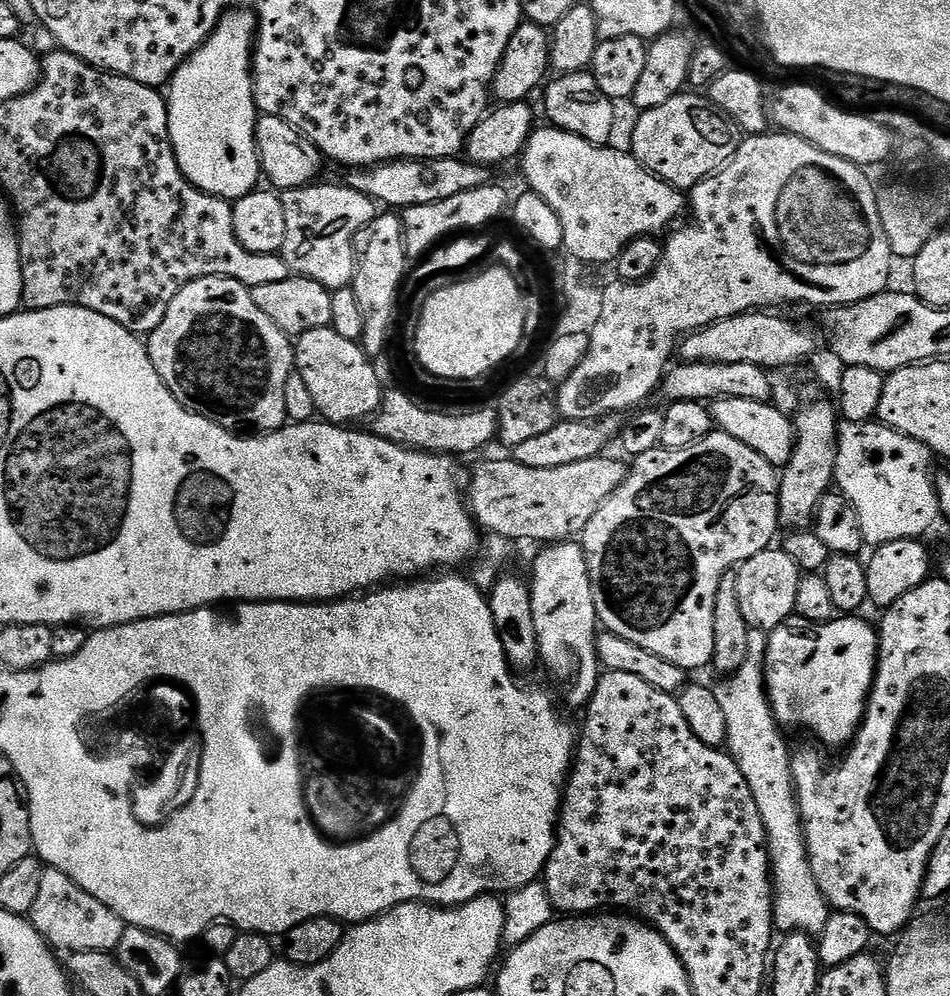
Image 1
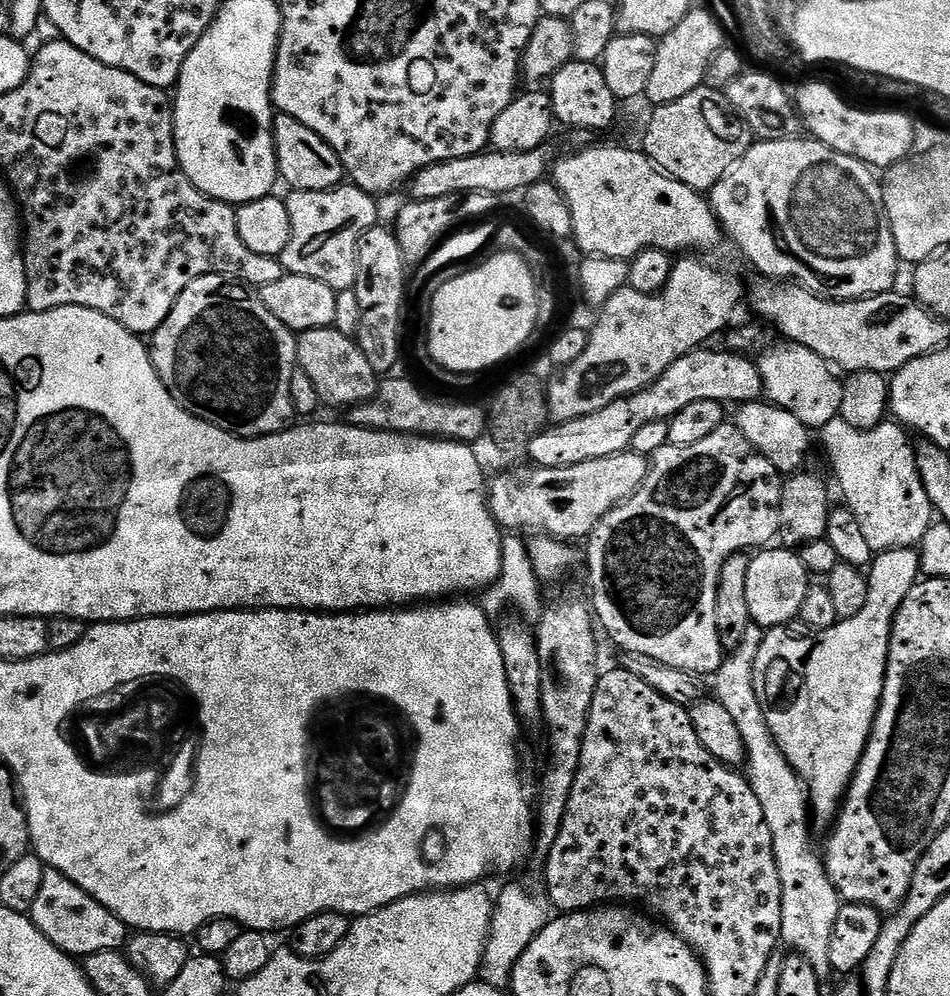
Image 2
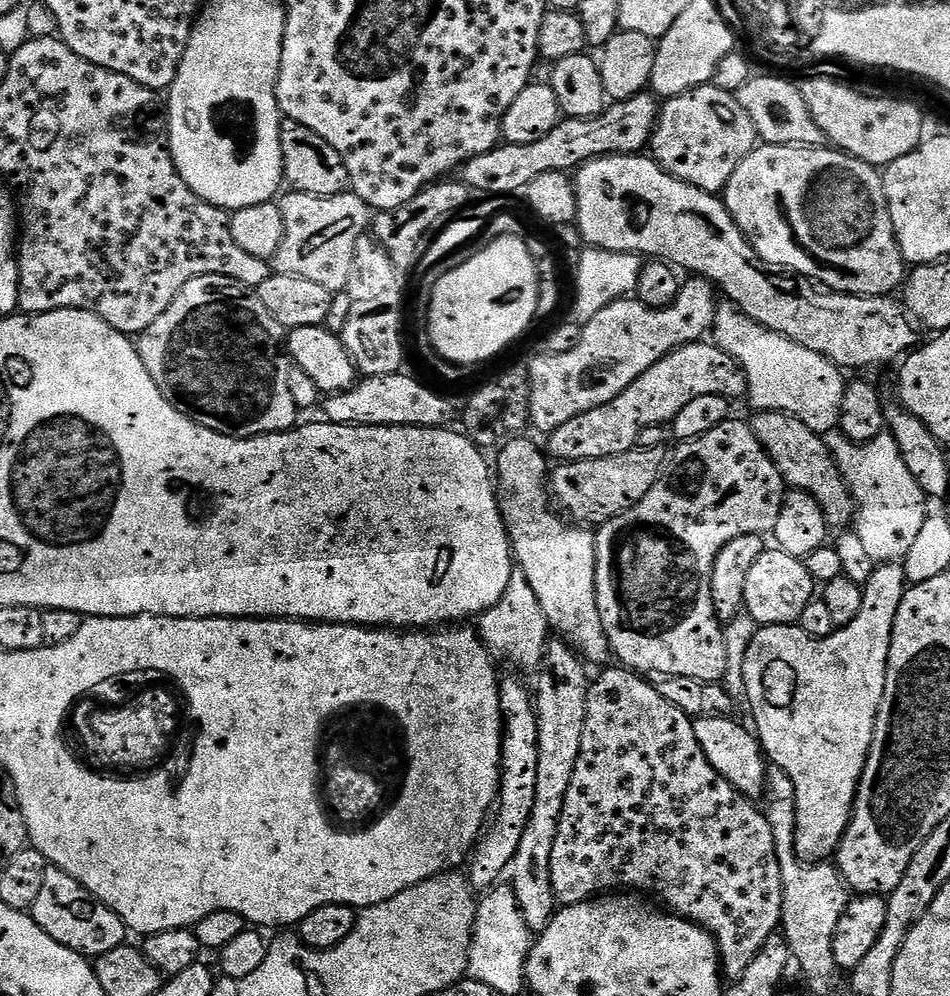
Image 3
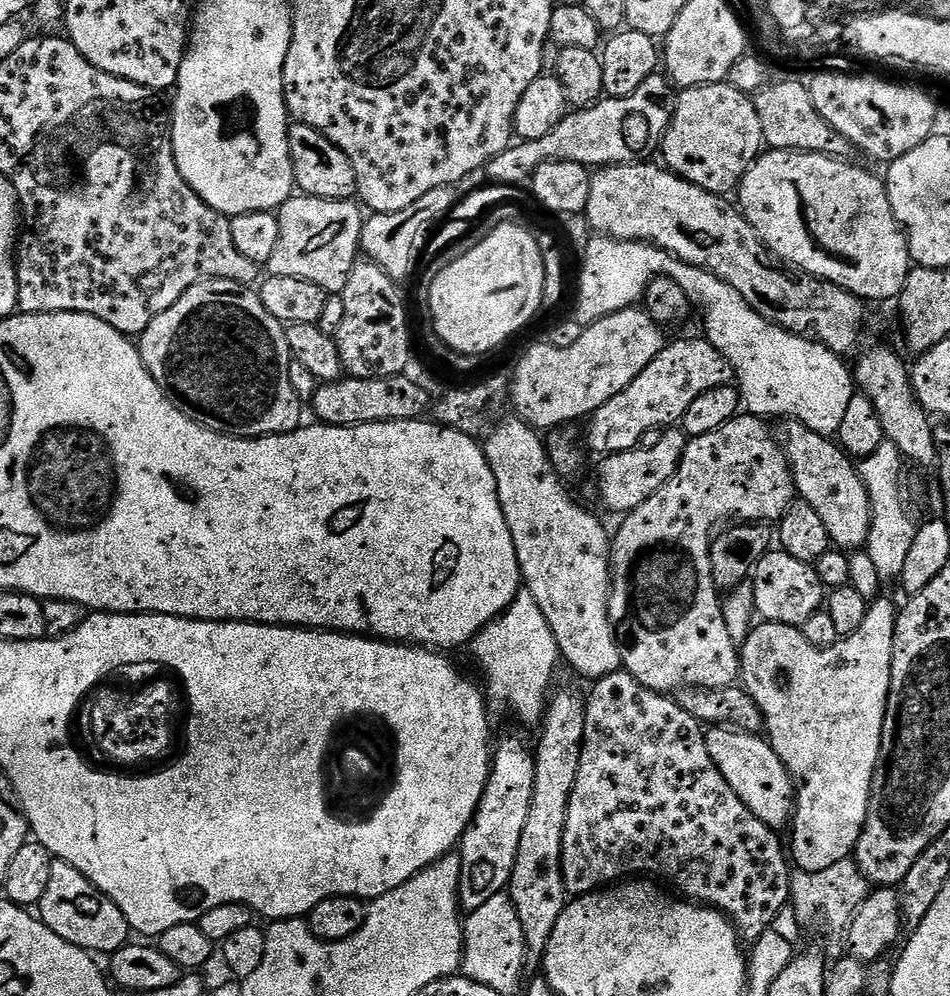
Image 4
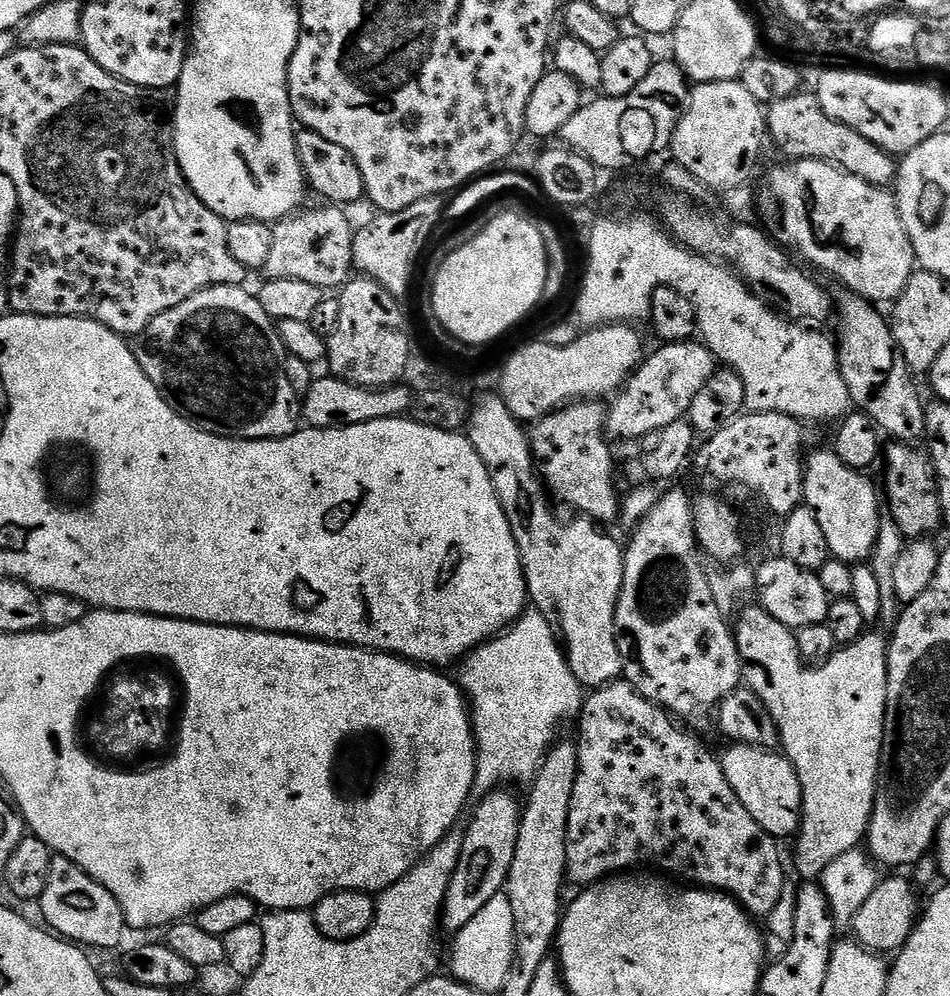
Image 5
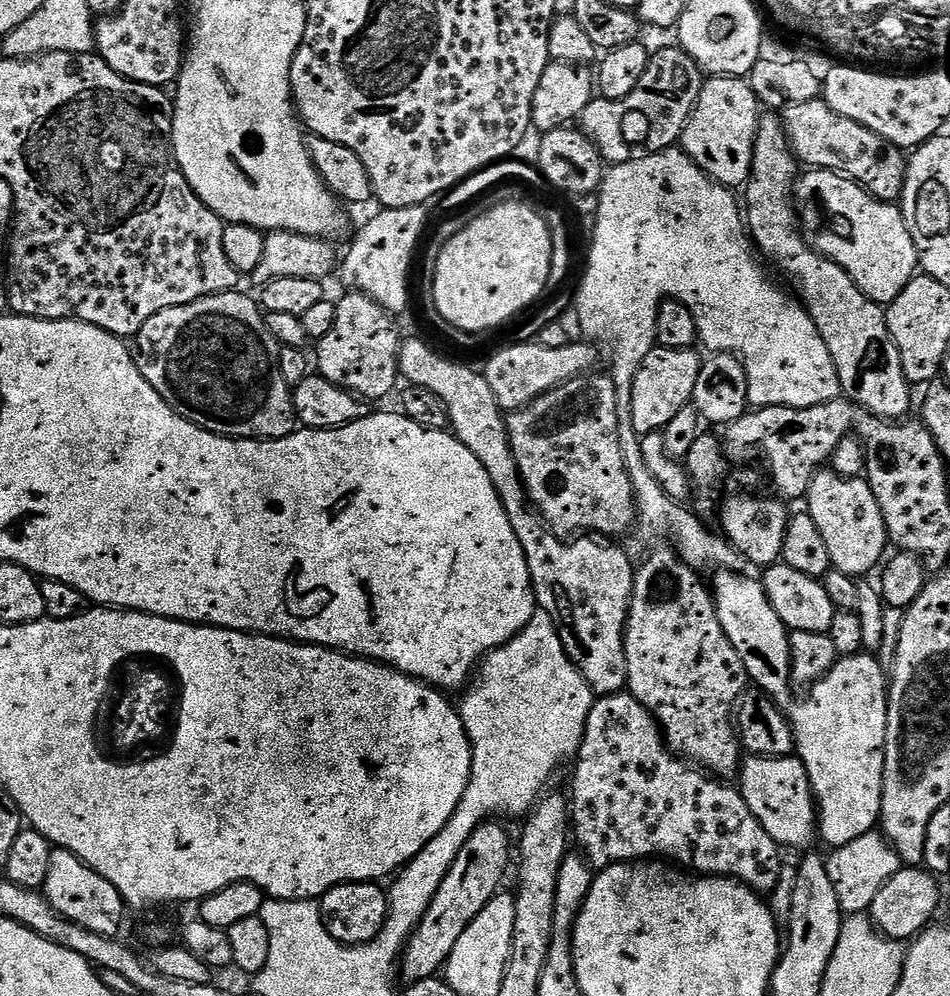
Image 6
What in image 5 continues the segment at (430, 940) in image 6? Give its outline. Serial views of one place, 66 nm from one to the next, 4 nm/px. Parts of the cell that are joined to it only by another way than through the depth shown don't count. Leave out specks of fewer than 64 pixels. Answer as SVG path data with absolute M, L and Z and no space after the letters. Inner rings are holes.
M497 790L483 797L476 808L476 817L466 827L458 870L454 870L454 878L450 878L450 890L446 890L444 899L442 928L445 933L462 931L490 898L505 891L510 866L514 862L514 850L518 846L522 811L521 801L516 801L508 792L511 791Z

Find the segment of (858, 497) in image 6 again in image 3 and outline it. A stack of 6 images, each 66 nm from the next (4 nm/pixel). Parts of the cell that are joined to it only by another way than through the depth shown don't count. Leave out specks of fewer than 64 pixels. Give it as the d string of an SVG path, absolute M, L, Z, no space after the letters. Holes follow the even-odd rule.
M756 412L753 417L750 423L754 434L774 462L778 474L782 474L785 485L792 490L809 492L818 506L822 506L822 514L826 514L829 529L847 529L856 518L856 500L825 444L823 435L810 430L806 422L786 412Z

